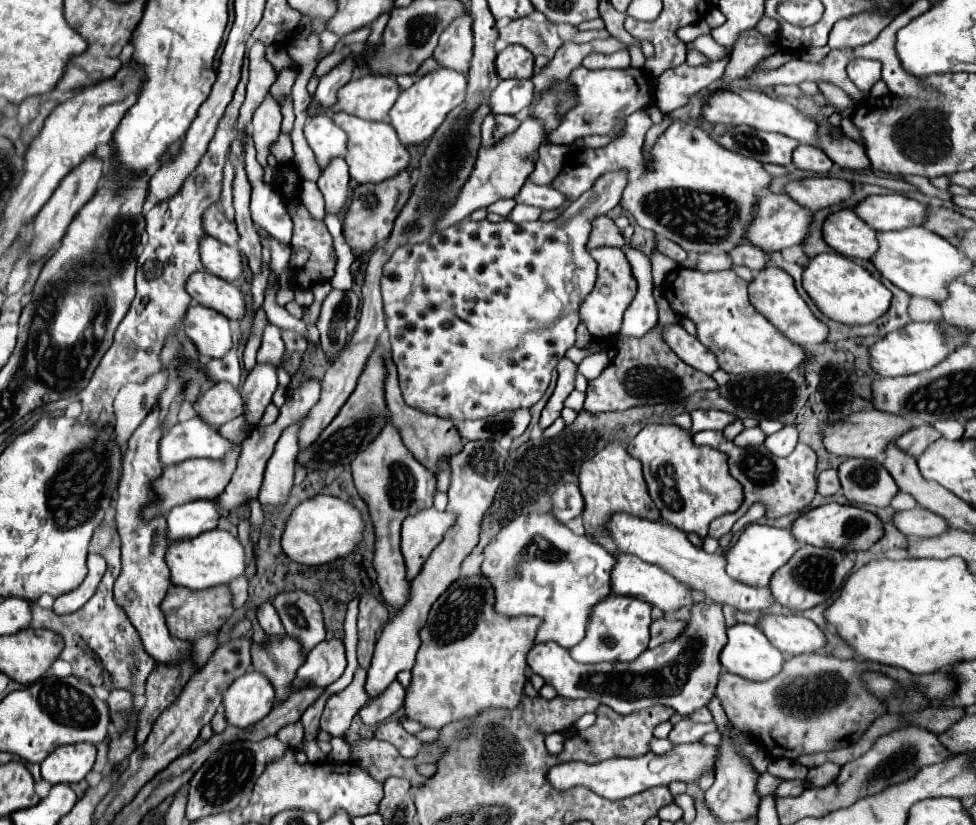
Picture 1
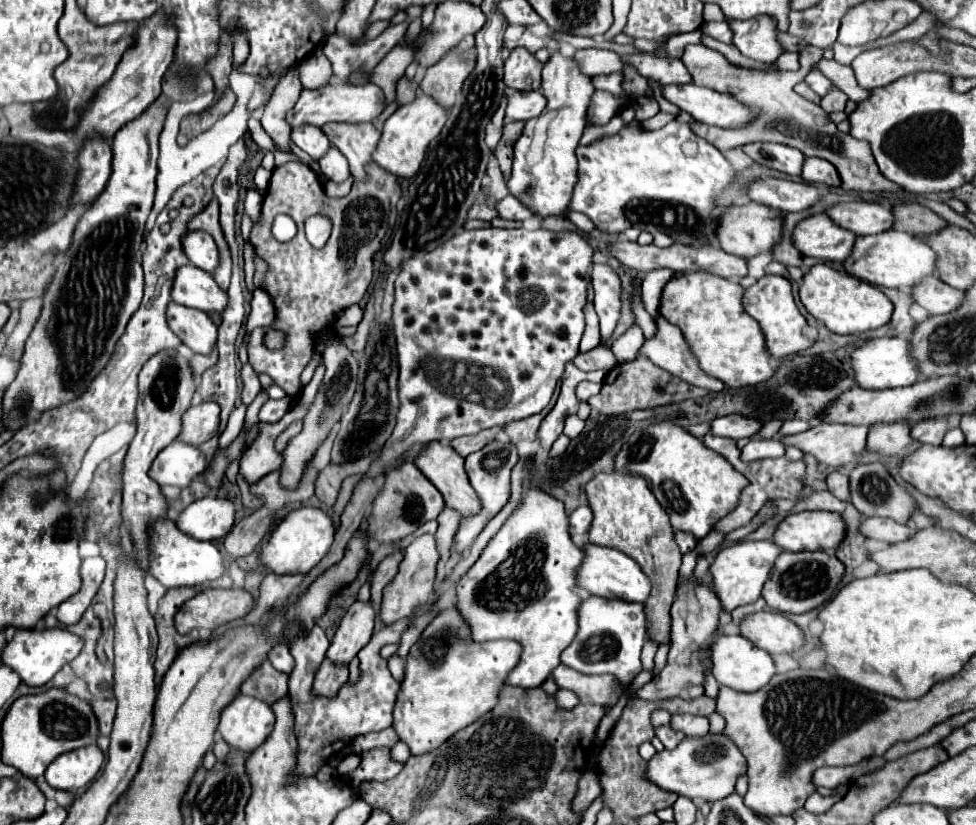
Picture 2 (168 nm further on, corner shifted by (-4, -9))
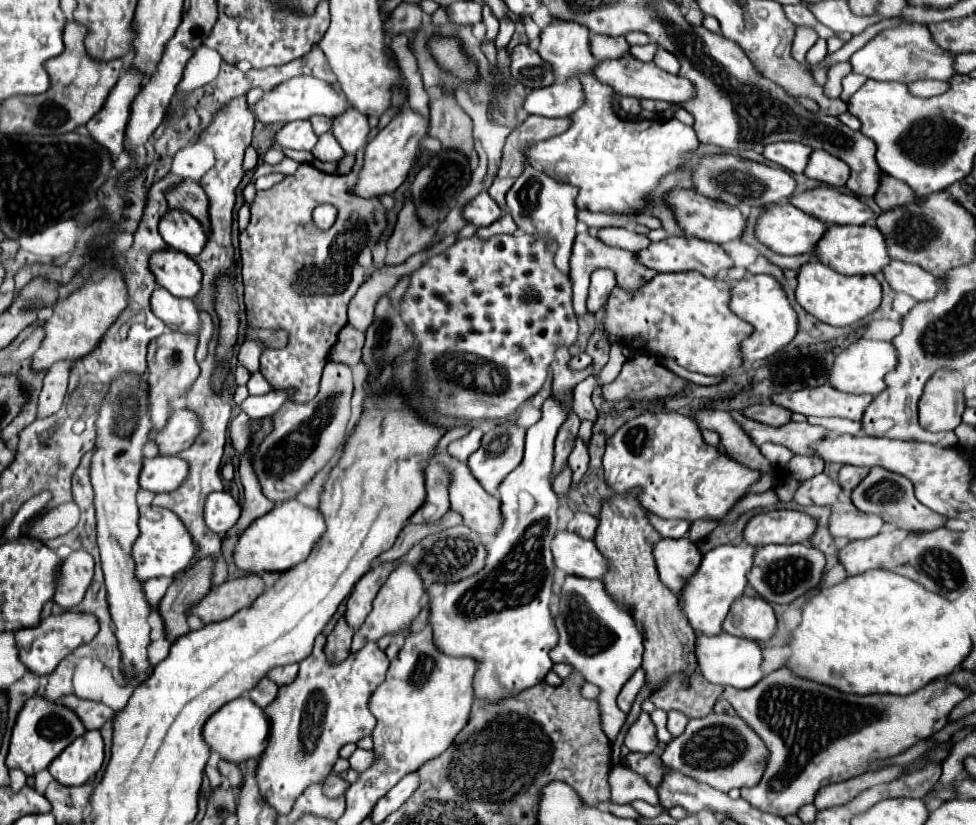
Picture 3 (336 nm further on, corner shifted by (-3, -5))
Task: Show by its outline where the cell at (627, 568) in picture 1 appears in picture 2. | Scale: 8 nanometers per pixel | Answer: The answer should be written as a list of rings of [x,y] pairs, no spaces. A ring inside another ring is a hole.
[[[586,543],[582,551],[584,551],[584,559],[580,567],[576,569],[576,587],[574,588],[578,596],[582,599],[590,595],[598,595],[598,597],[610,597],[610,599],[638,601],[638,603],[646,601],[650,593],[650,581],[646,579],[642,569],[634,563],[634,559],[630,559],[622,551],[614,551],[610,547],[598,547],[592,543]]]

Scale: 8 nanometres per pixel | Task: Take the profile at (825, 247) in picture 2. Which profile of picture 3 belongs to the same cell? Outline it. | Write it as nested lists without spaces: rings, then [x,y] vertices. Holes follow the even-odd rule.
[[[791,203],[769,205],[767,211],[759,217],[759,223],[755,227],[757,239],[761,243],[765,243],[769,249],[773,249],[775,253],[781,253],[781,255],[803,255],[803,253],[811,253],[825,233],[827,233],[825,223],[815,221],[813,215],[803,213],[801,209],[793,207]]]

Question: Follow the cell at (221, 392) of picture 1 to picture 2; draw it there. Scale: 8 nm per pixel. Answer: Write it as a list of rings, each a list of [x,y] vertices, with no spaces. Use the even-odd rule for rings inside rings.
[[[200,403],[196,407],[190,407],[182,417],[182,429],[178,435],[178,441],[188,445],[202,445],[214,433],[218,433],[218,417],[220,409],[214,403]]]

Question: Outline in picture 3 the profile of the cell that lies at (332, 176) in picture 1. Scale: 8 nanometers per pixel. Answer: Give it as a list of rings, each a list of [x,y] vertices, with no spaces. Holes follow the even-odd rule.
[[[323,133],[321,137],[319,137],[319,143],[315,145],[315,149],[311,151],[313,153],[313,157],[315,159],[319,159],[319,161],[341,161],[343,159],[343,149],[341,149],[341,145],[337,143],[337,139],[331,135],[331,133]]]

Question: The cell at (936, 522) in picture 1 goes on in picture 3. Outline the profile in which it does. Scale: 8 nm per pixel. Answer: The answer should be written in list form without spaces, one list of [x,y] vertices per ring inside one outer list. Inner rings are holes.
[[[855,511],[855,513],[833,513],[831,521],[829,521],[829,529],[831,535],[841,539],[867,539],[877,535],[883,529],[883,521],[881,517],[863,513],[863,511]]]

